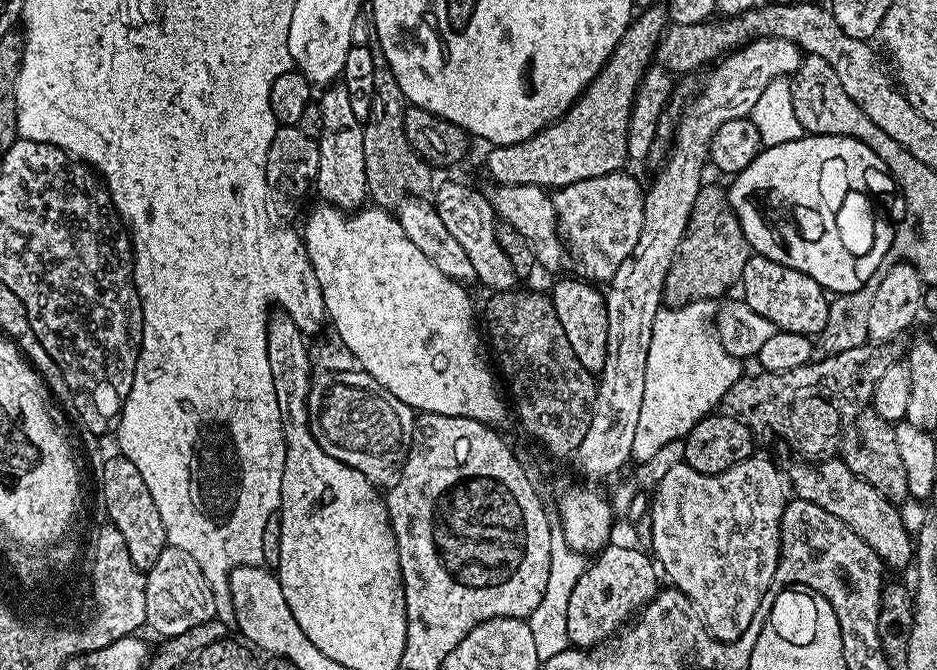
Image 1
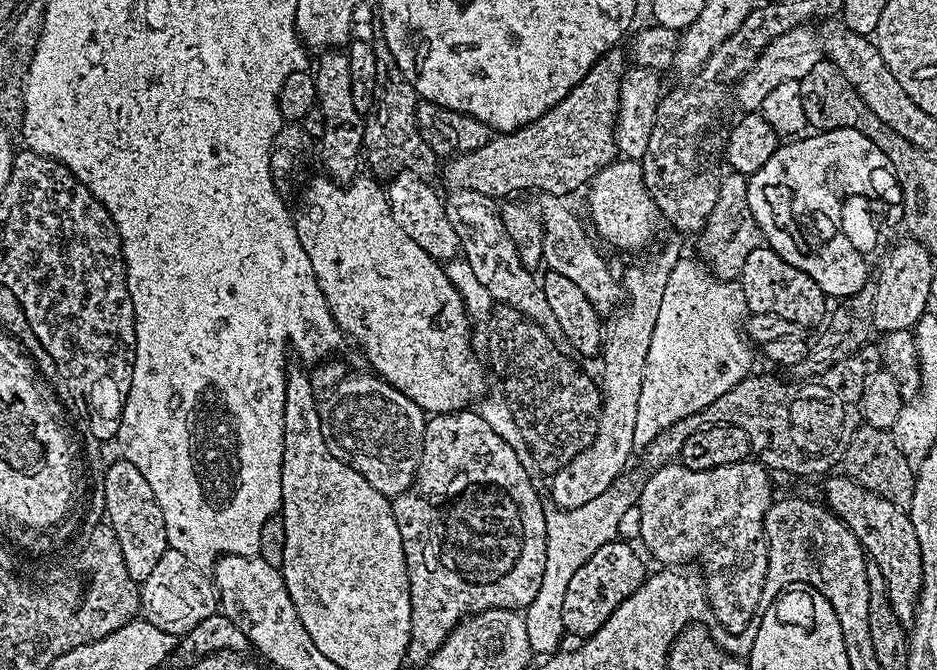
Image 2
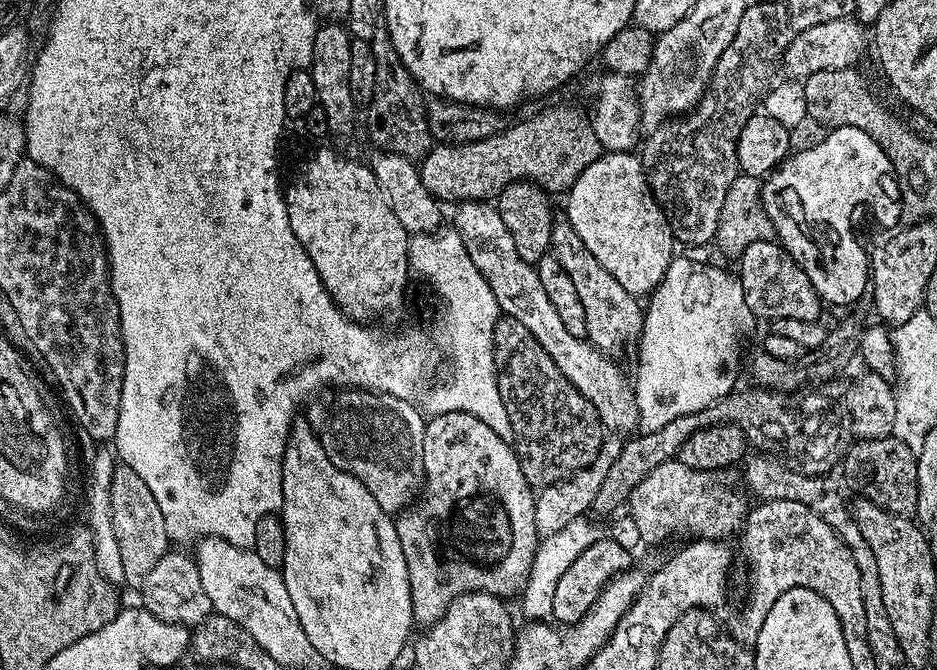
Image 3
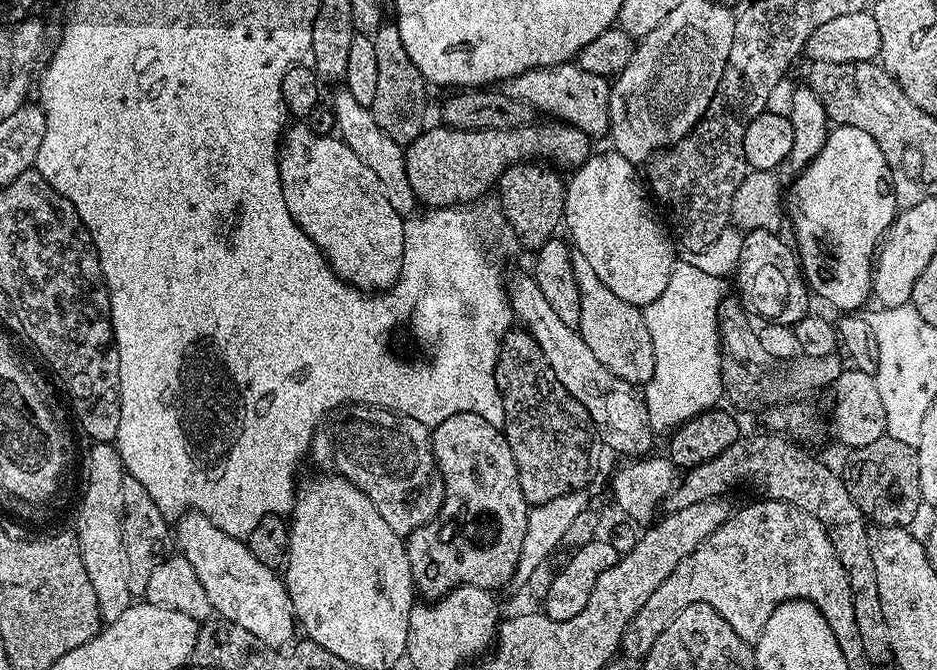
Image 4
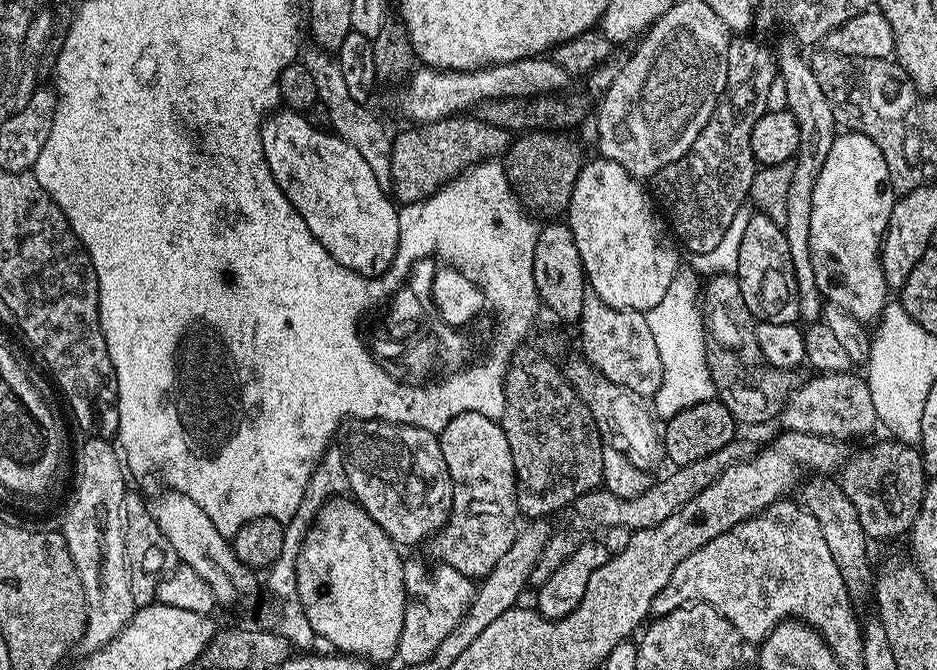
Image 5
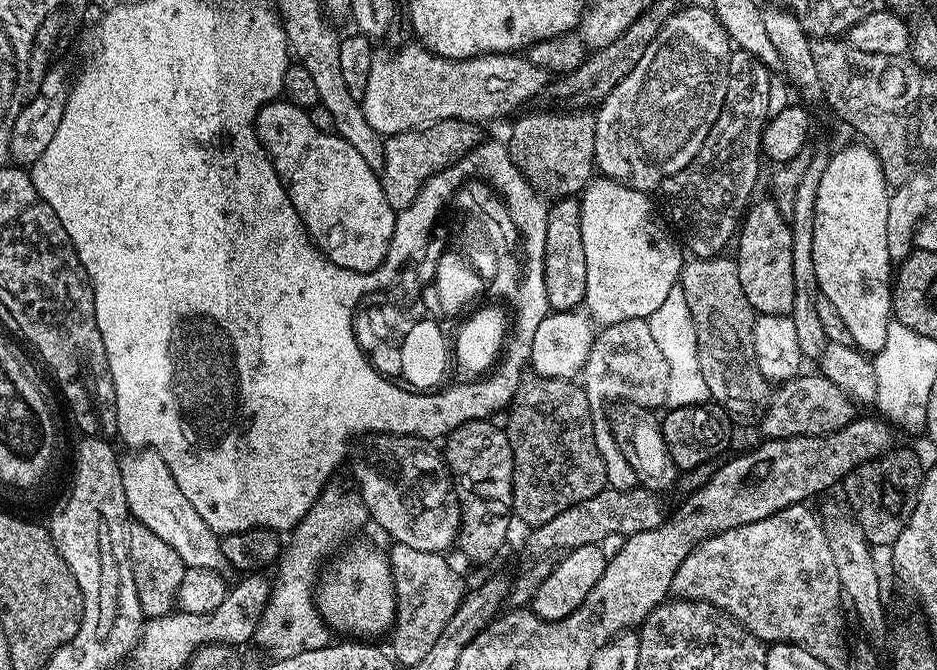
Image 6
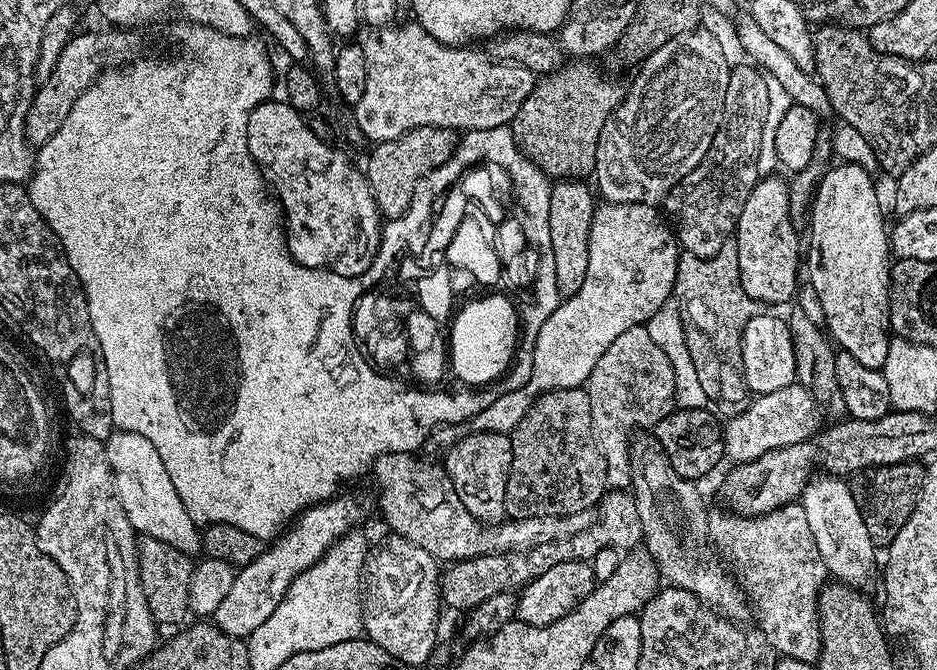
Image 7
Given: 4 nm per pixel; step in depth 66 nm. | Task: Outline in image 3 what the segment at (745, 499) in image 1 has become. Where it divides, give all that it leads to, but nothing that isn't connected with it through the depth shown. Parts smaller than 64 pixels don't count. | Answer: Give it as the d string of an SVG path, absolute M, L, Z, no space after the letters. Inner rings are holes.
M653 474L634 486L626 503L627 511L634 518L635 525L647 544L660 544L671 532L685 528L696 538L720 540L728 538L731 532L739 533L744 527L750 511L747 504L728 484L719 484L708 474L683 474L664 476Z

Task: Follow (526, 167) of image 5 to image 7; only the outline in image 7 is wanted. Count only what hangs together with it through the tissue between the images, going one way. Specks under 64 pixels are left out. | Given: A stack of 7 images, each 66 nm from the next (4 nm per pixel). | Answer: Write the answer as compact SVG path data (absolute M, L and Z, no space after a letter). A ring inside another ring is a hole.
M580 58L575 62L565 63L556 72L541 75L532 88L532 93L522 102L518 114L512 119L512 137L516 145L530 157L534 163L550 178L588 178L596 171L596 151L600 141L602 126L612 109L620 104L625 89L619 88L608 76L603 76L594 63Z

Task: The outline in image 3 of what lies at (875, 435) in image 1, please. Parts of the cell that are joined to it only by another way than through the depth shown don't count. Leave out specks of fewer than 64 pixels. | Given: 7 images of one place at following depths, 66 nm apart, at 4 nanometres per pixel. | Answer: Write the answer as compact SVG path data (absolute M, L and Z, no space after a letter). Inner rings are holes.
M893 435L884 436L880 440L857 439L855 443L842 457L842 469L857 492L855 495L874 502L874 506L893 512L895 516L911 517L918 502L917 453Z

